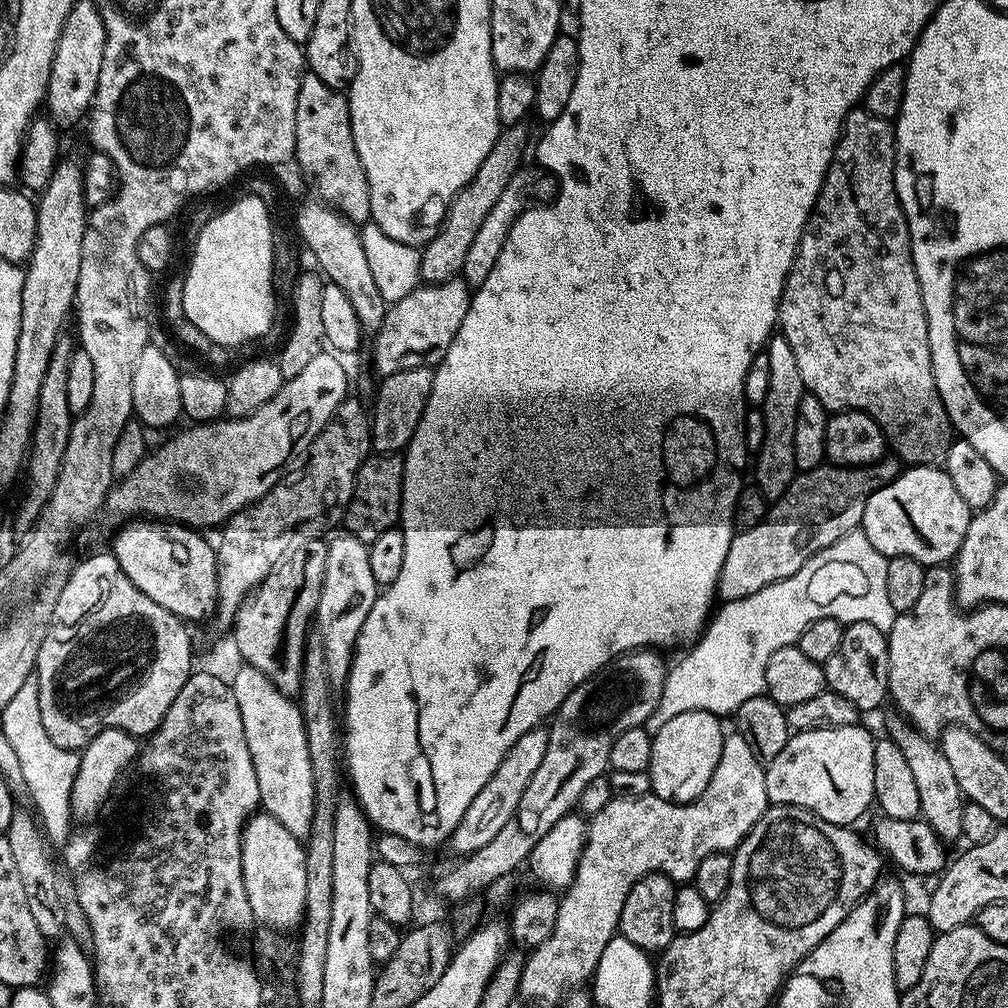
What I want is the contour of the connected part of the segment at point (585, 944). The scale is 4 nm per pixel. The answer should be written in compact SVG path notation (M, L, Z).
M732 730L725 735L724 745L722 746L722 758L718 758L718 766L714 768L714 774L710 778L710 786L706 786L706 790L694 802L689 804L675 804L674 802L666 802L662 798L651 794L642 798L622 798L617 796L603 809L598 810L598 814L594 814L587 821L588 837L584 840L584 849L580 855L580 861L576 867L574 878L570 882L568 888L563 889L562 895L558 900L558 914L554 922L554 934L550 934L550 938L546 942L542 942L542 946L531 949L530 955L524 960L524 969L520 975L519 995L524 996L528 1000L541 1000L544 1004L559 1005L569 994L577 990L583 989L585 985L592 979L592 975L596 972L598 966L598 958L602 958L602 950L606 950L606 942L610 942L612 936L617 935L620 927L620 919L622 918L622 906L626 906L626 894L630 894L630 890L634 890L634 886L644 876L650 875L652 872L660 872L664 876L669 876L674 882L692 882L695 881L698 866L702 866L702 862L715 852L731 853L737 846L744 841L746 834L750 834L750 830L758 822L758 818L762 818L762 814L770 805L768 795L766 794L766 778L764 777L765 765L757 756L754 749L746 742L746 738L742 738L740 733Z

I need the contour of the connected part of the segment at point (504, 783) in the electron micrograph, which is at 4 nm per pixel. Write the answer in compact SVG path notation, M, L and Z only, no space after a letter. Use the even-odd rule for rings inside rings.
M541 726L522 734L522 738L518 738L518 742L514 742L510 750L506 750L506 758L498 762L498 770L494 770L490 782L486 782L486 786L478 790L474 802L470 802L466 814L462 814L458 826L452 832L450 845L457 852L457 857L466 858L471 852L482 850L486 842L498 838L498 830L502 830L502 826L510 822L514 810L518 810L518 801L522 799L526 786L530 786L530 778L534 778L547 749L548 728Z

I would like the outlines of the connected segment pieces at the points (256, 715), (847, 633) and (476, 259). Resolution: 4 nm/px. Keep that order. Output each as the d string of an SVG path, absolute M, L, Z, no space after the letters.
M240 666L240 669L233 676L230 676L230 683L234 690L234 699L238 702L238 711L242 714L242 730L246 730L246 746L250 746L250 762L254 762L254 774L258 774L260 808L267 815L278 818L278 822L282 822L282 826L286 826L286 830L290 830L290 834L294 834L294 838L298 838L301 842L307 841L308 835L312 833L316 799L314 798L314 770L310 770L310 750L306 750L304 715L300 713L300 705L293 697L282 694L282 690L278 690L278 686L274 686L274 682L270 682L270 678L266 678L266 674L262 674L262 670L258 670L257 668Z
M854 622L845 627L842 643L838 650L824 665L824 682L831 691L837 692L842 698L866 714L871 708L879 706L888 696L888 638L885 632L878 630L878 626L870 626L870 622Z
M522 166L510 178L506 190L502 190L502 198L498 198L497 204L491 208L490 214L486 214L486 222L482 222L470 251L466 253L466 262L462 273L463 280L468 283L469 289L479 288L486 278L490 278L490 270L494 270L494 262L498 262L498 254L502 254L502 246L506 246L506 238L510 238L510 230L527 208L548 202L557 195L558 181L552 173L539 166Z

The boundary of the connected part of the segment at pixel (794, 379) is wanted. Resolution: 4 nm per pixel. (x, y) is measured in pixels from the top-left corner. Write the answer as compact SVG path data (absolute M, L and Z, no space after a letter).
M783 334L773 335L766 345L766 351L770 360L770 390L766 390L762 405L766 434L762 446L755 453L754 484L768 501L775 502L782 498L782 494L786 494L790 482L798 475L794 462L794 422L798 419L798 402L802 402L806 389L802 374L798 371L794 350L790 350L790 342L786 342Z

